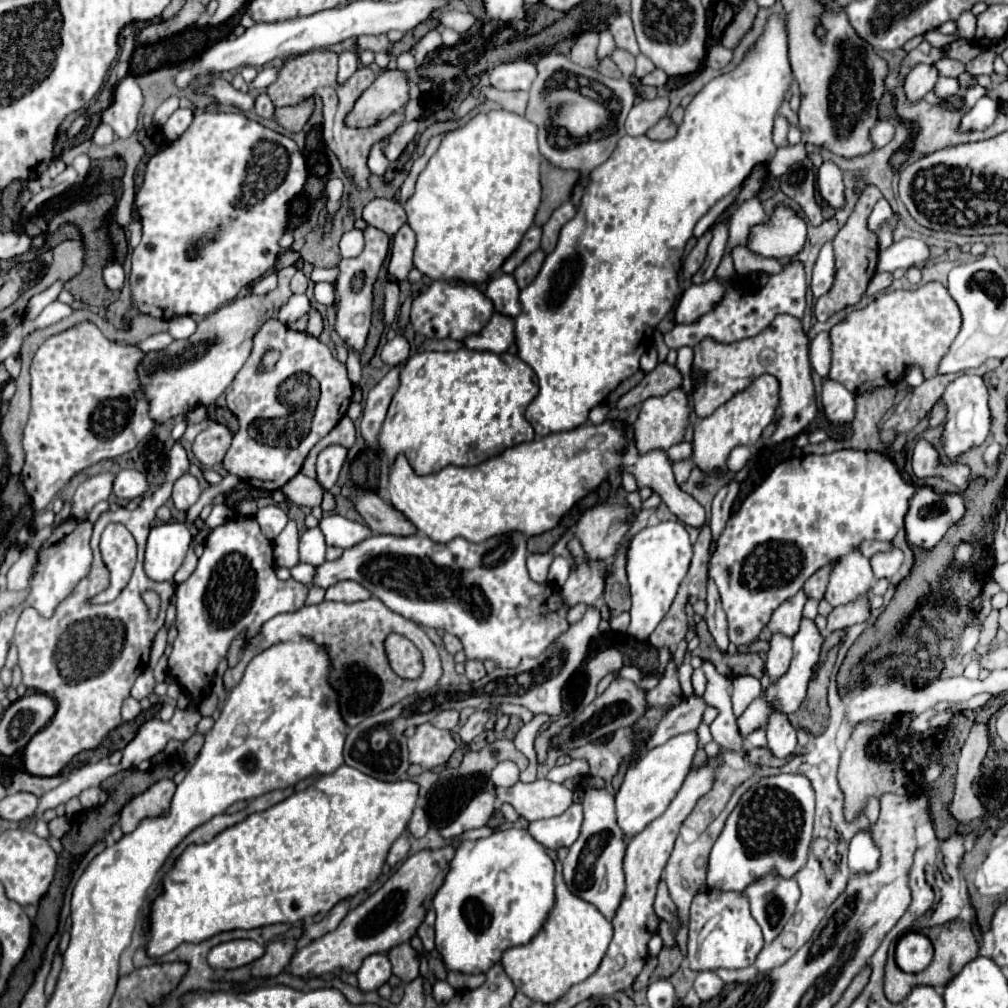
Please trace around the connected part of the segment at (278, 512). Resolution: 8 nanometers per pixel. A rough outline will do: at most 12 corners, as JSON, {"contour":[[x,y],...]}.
{"contour":[[280,505],[258,509],[254,519],[272,541],[286,527],[288,515]]}

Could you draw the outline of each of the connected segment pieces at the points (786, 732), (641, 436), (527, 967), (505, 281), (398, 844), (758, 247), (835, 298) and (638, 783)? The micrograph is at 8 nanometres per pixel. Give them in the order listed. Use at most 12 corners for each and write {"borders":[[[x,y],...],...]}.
{"borders":[[[772,713],[766,735],[774,757],[796,751],[796,731],[788,717]],[[682,389],[642,403],[638,453],[682,443],[690,405]],[[556,871],[556,905],[502,965],[552,1003],[598,969],[610,921]],[[498,273],[486,295],[502,315],[522,311],[520,289],[512,275]],[[406,835],[398,837],[388,851],[386,861],[394,867],[406,859],[410,841]],[[776,207],[756,225],[748,247],[764,257],[790,259],[806,241],[806,223]],[[864,187],[834,237],[834,285],[814,305],[818,321],[856,305],[878,263],[868,217],[882,199]],[[696,731],[646,751],[616,793],[628,839],[666,811],[698,751]]]}

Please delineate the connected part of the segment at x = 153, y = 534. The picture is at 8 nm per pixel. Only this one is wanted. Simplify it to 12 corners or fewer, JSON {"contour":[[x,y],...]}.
{"contour":[[184,523],[152,527],[144,571],[152,581],[174,581],[188,545]]}

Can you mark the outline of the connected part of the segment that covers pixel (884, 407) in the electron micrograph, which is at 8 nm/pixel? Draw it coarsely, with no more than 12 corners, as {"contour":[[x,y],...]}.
{"contour":[[878,387],[856,397],[852,437],[804,447],[804,453],[860,449],[884,453],[878,423],[896,389]]}

